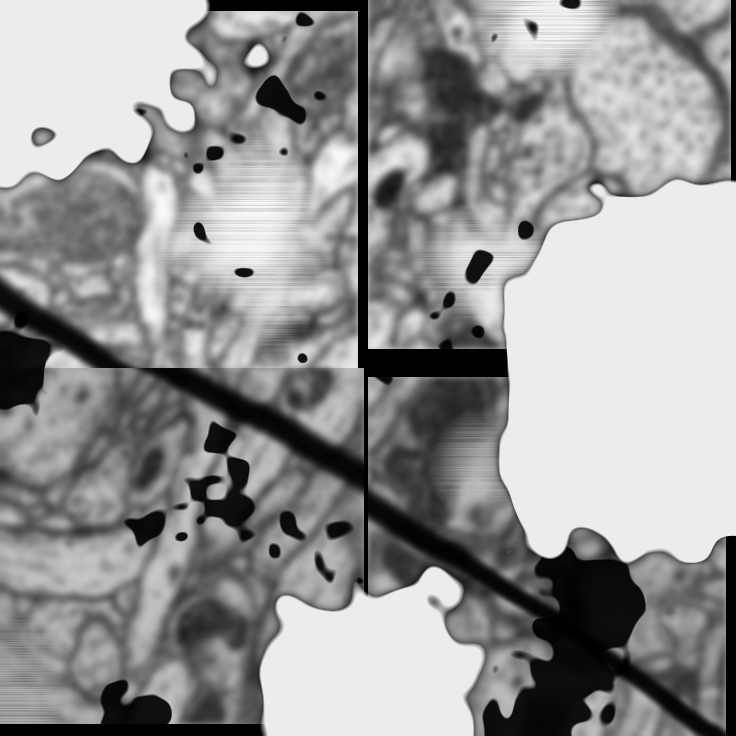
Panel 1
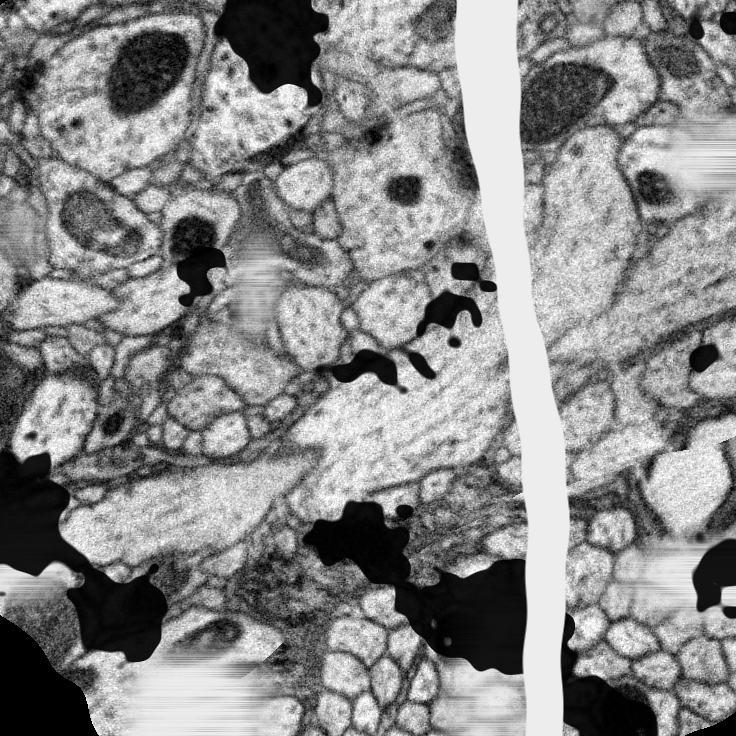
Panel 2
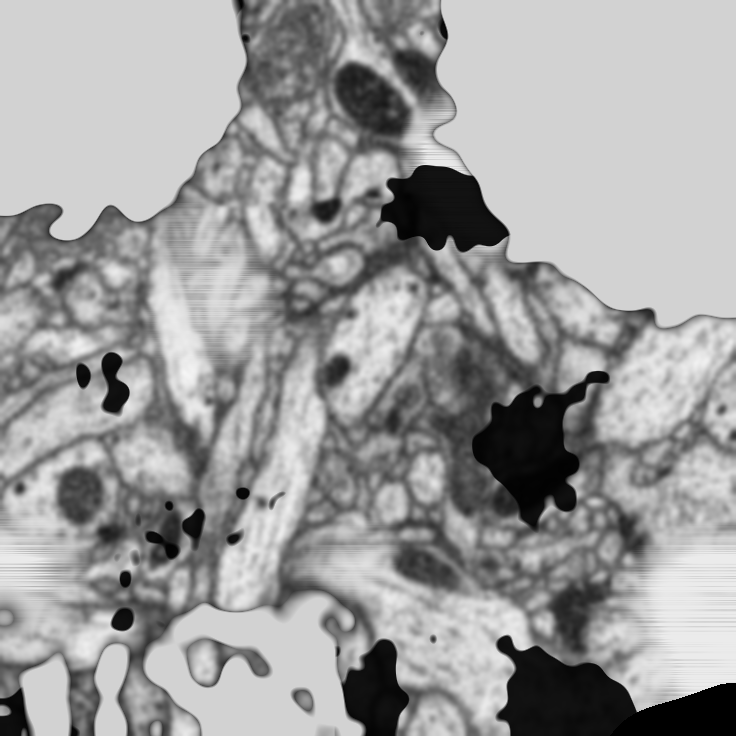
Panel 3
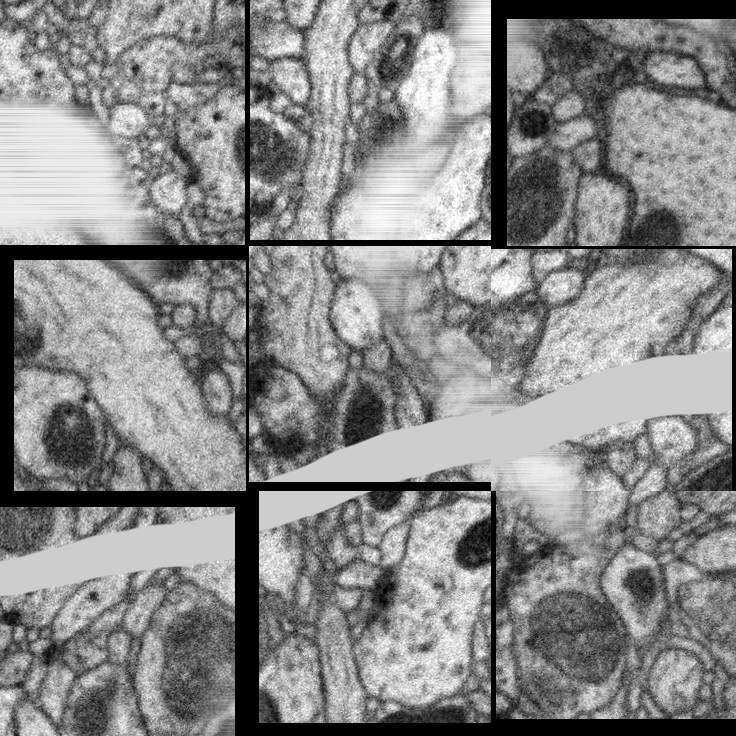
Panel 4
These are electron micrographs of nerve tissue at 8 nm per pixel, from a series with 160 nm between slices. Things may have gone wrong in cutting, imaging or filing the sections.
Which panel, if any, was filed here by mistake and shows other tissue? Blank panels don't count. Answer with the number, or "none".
2

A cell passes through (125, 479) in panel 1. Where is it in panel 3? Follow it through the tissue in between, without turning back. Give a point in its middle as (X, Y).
(122, 564)

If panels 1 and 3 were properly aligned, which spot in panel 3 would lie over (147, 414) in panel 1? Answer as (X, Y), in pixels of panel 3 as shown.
(156, 483)

